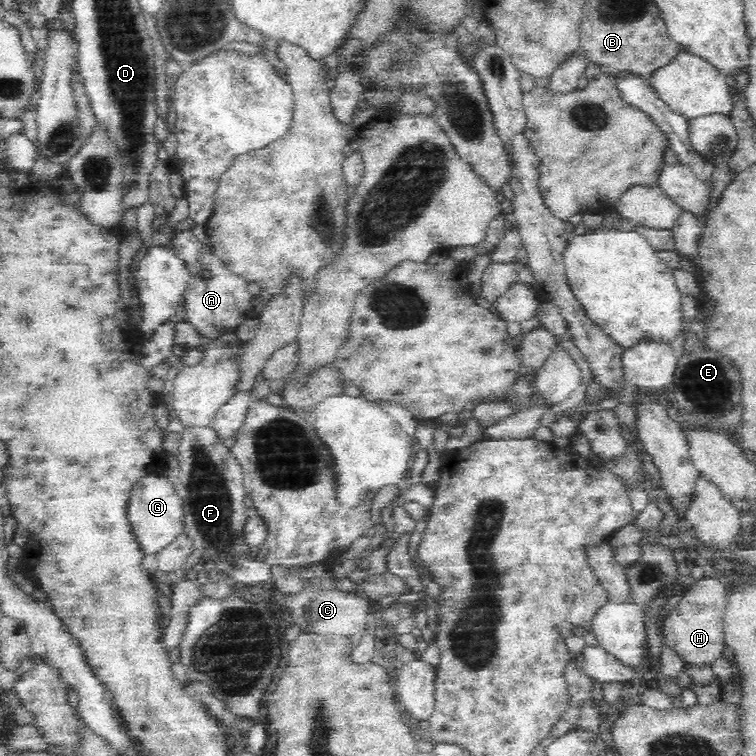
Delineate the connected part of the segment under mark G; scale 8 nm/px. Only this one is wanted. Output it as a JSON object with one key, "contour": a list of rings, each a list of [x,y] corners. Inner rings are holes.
{"contour":[[[161,473],[140,478],[132,488],[128,506],[128,520],[144,555],[156,555],[166,549],[179,534],[184,533],[185,511],[175,484]]]}

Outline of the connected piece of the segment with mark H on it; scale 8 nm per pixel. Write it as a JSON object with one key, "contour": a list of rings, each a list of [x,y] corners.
{"contour":[[[704,577],[686,587],[682,600],[678,602],[663,621],[662,638],[668,647],[676,651],[685,663],[714,664],[722,657],[726,643],[724,640],[724,614],[728,596],[719,578]]]}

